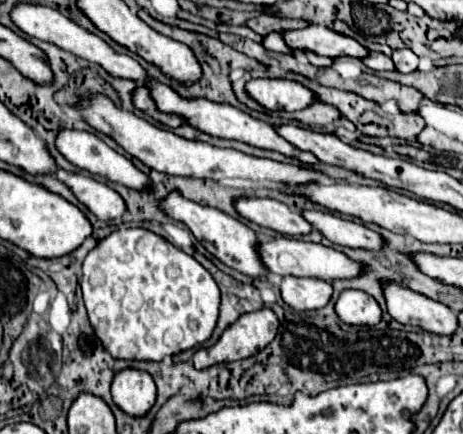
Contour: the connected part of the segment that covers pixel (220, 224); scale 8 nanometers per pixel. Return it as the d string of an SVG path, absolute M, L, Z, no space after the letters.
M169 192L169 196L165 196L159 202L159 210L163 210L169 218L183 222L193 236L215 256L219 258L223 264L227 264L229 268L235 268L247 276L261 276L265 274L265 268L257 256L257 236L251 228L247 228L243 222L227 216L225 212L217 210L217 208L205 208L201 204L193 204L191 200L185 200L179 192Z

